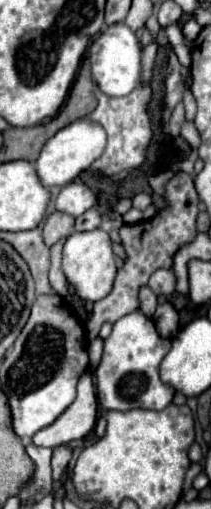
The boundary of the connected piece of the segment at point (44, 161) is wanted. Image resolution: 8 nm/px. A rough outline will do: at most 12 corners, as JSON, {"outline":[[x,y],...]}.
{"outline":[[79,118],[35,162],[45,186],[65,186],[105,150],[103,126]]}

